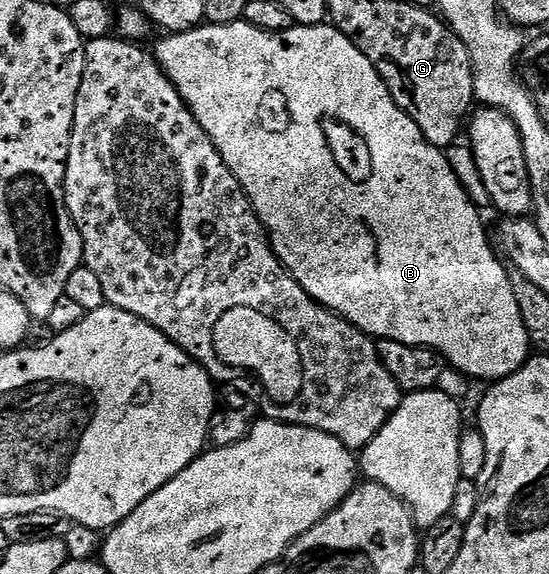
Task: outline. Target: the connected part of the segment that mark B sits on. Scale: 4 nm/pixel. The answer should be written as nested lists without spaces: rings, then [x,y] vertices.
[[[246,21],[233,22],[223,26],[203,24],[183,34],[170,34],[156,49],[158,65],[165,70],[167,77],[186,101],[186,107],[194,113],[194,119],[204,128],[212,144],[220,152],[224,164],[236,176],[242,191],[250,199],[254,215],[262,221],[262,226],[270,235],[270,246],[275,256],[281,260],[286,271],[292,275],[325,309],[350,323],[356,330],[369,334],[375,340],[387,338],[409,346],[424,346],[436,350],[458,373],[471,380],[490,378],[497,380],[515,374],[531,357],[532,347],[528,328],[520,316],[516,296],[510,283],[507,267],[502,267],[500,259],[490,247],[486,226],[478,215],[476,207],[470,203],[460,179],[454,175],[450,162],[439,147],[428,144],[420,128],[394,102],[384,80],[376,72],[372,60],[348,40],[332,24],[321,26],[300,26],[273,34],[256,28]]]

